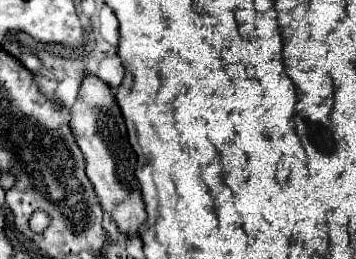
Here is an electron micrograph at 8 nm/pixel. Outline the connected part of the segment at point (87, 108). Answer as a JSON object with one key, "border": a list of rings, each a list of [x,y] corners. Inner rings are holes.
{"border":[[[85,77],[77,101],[71,107],[71,113],[73,113],[71,129],[77,139],[77,145],[85,155],[87,161],[85,171],[95,187],[103,211],[113,217],[113,221],[117,223],[123,235],[127,237],[139,235],[139,227],[147,221],[147,211],[141,197],[139,181],[133,175],[137,165],[137,155],[129,145],[125,119],[107,83],[103,83],[99,77]]]}

